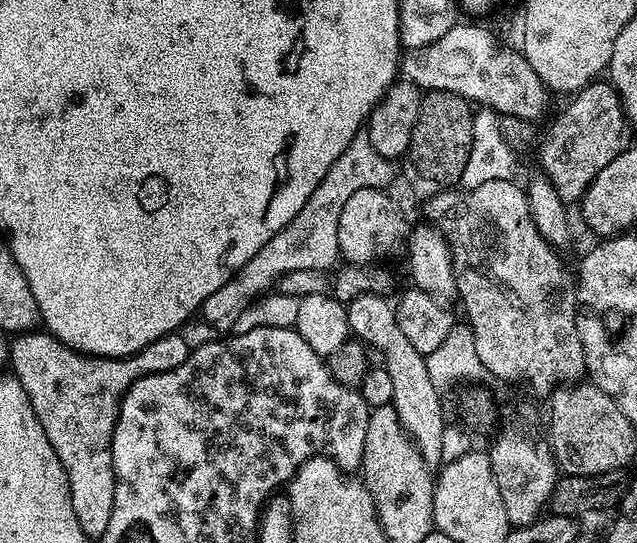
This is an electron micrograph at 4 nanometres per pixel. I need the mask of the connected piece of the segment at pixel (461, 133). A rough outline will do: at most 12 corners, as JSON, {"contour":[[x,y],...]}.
{"contour":[[452,92],[421,98],[408,155],[430,182],[460,183],[473,114]]}

